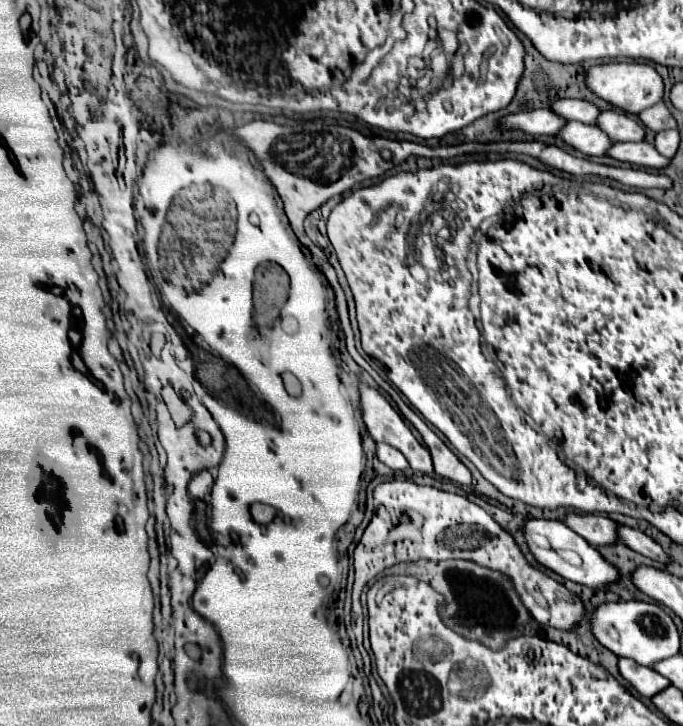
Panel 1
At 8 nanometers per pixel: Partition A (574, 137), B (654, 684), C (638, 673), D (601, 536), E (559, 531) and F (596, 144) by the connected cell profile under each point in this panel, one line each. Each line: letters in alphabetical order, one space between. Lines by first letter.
A F
B C
D
E

